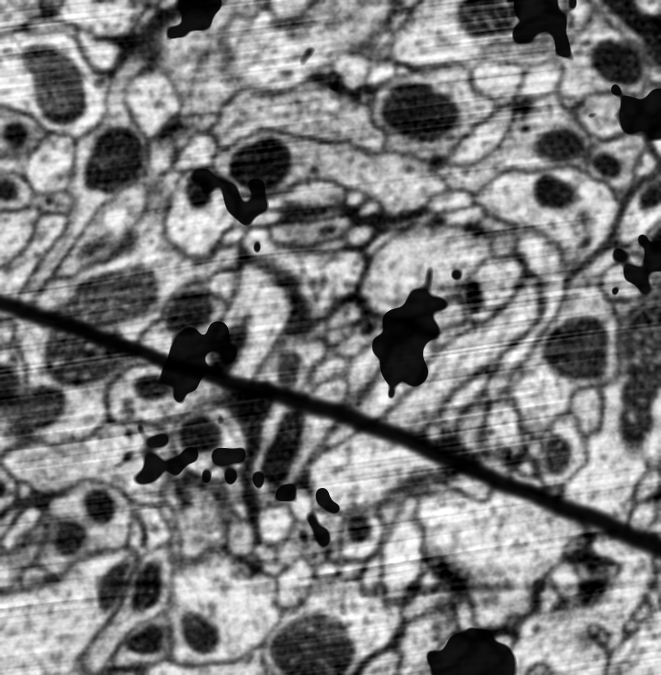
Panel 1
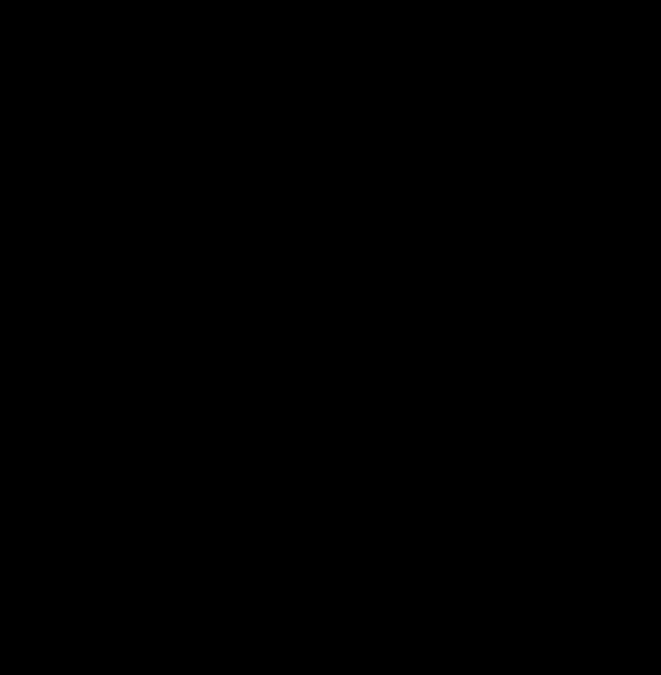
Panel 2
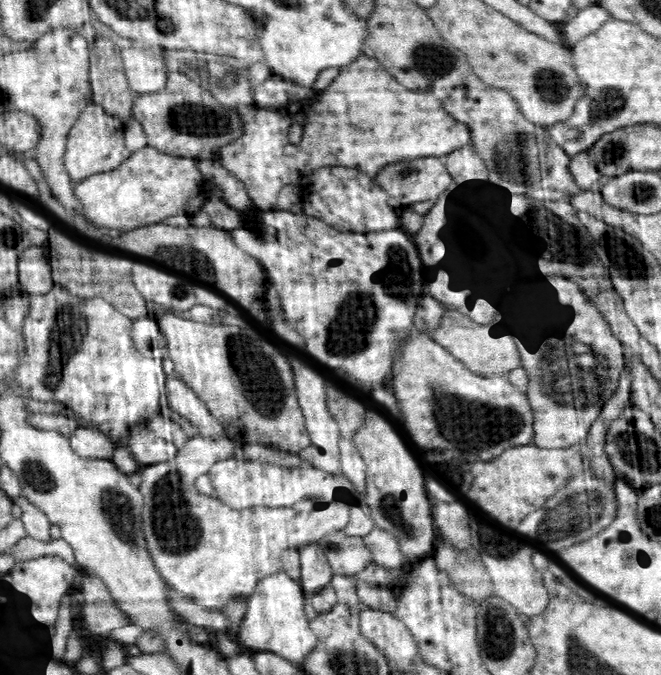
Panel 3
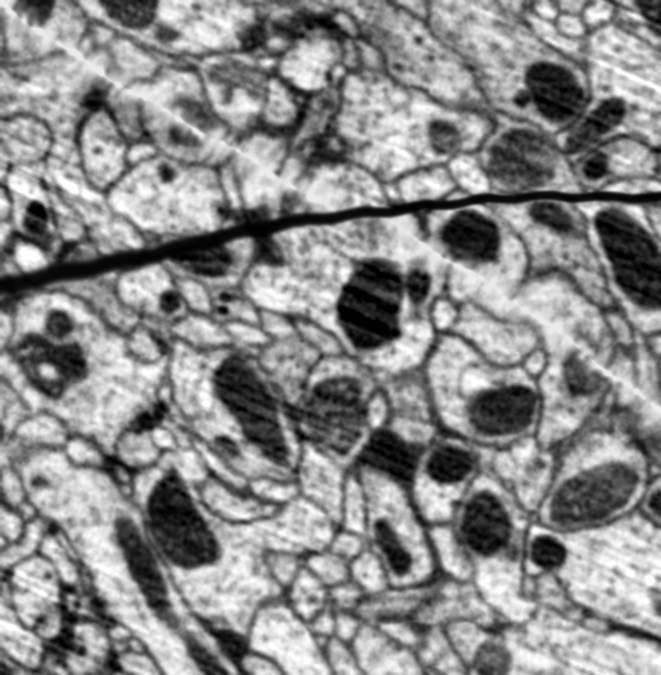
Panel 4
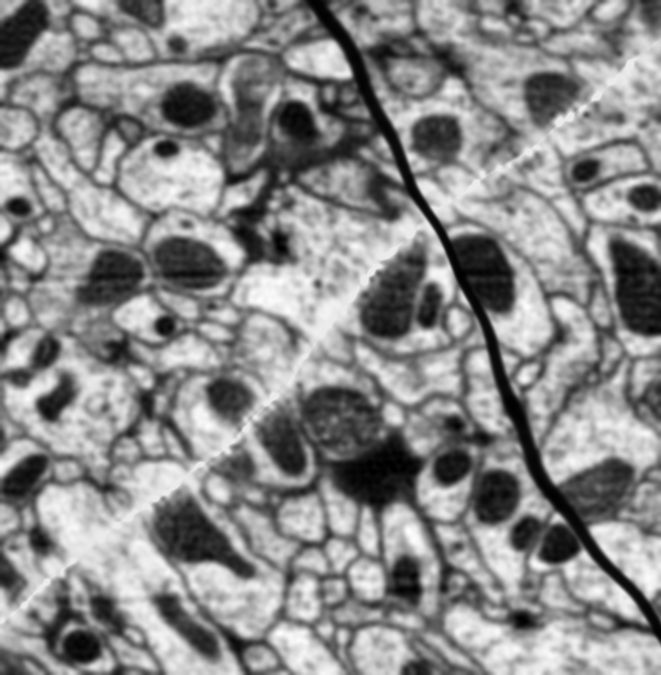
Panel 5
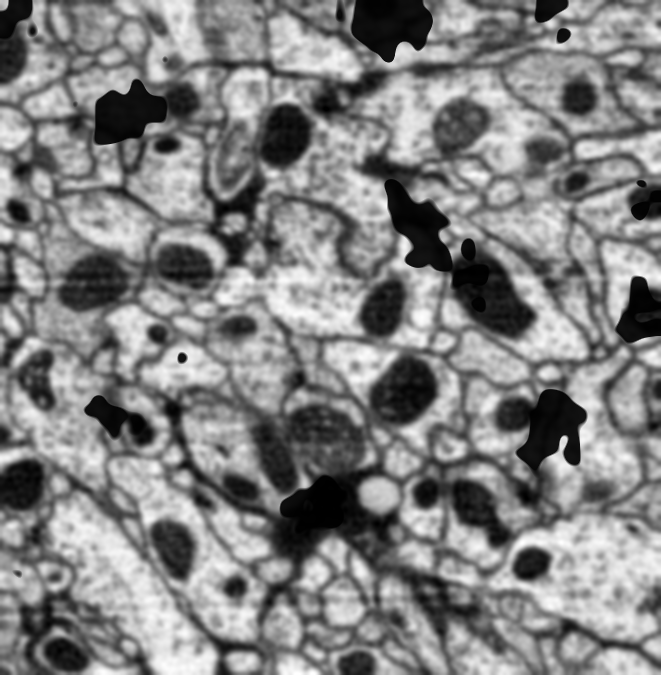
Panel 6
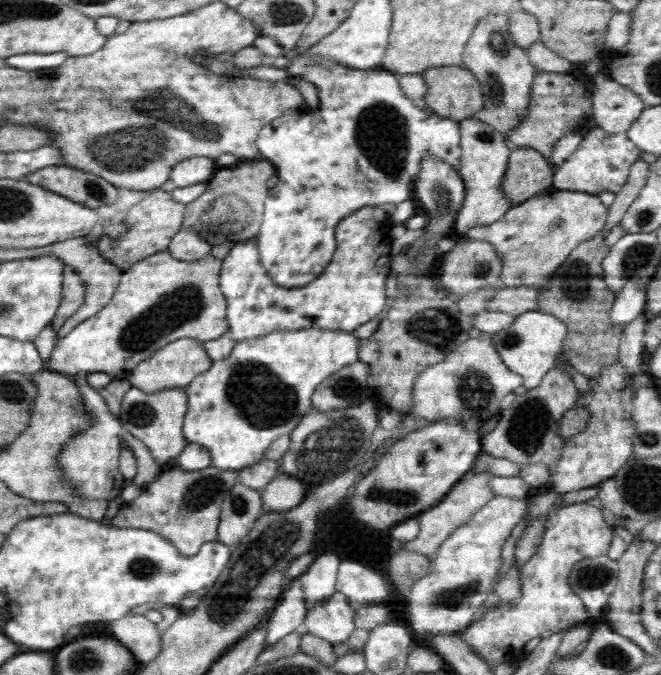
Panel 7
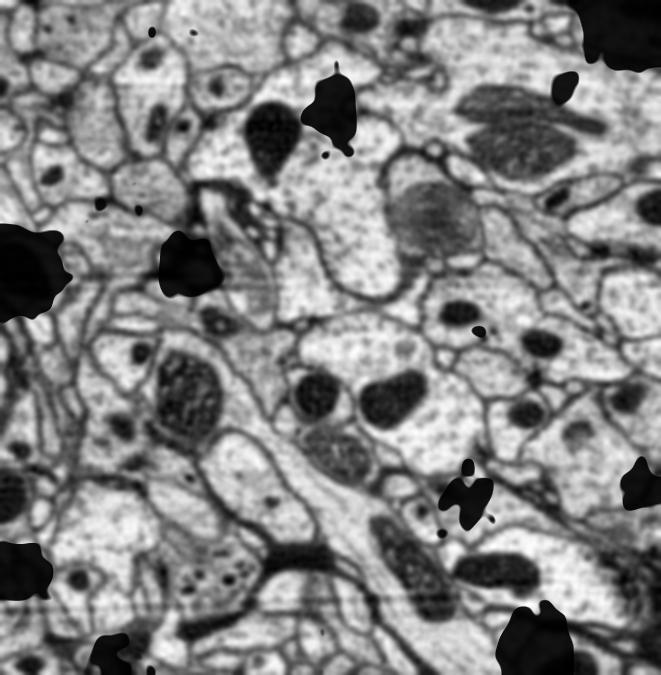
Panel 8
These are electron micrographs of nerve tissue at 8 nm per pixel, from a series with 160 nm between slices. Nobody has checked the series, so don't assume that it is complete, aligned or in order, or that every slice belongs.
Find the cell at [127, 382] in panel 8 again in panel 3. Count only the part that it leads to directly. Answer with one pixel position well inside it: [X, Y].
[162, 282]

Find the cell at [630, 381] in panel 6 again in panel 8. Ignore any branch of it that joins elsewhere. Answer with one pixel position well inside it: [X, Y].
[593, 465]

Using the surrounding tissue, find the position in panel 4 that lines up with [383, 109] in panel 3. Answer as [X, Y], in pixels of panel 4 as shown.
[384, 109]

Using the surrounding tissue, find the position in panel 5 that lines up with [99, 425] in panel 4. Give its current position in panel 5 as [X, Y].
[95, 435]

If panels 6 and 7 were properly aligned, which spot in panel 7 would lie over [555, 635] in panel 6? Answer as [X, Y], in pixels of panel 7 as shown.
[105, 635]

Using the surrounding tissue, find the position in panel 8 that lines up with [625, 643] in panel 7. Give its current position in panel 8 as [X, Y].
[35, 643]

